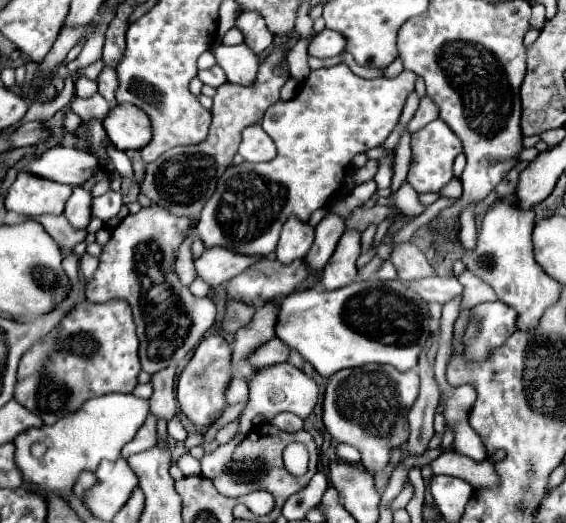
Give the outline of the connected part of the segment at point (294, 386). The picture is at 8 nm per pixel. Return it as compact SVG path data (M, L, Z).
M287 363L287 365L273 365L267 369L259 369L255 377L249 381L249 403L243 415L239 417L237 435L249 433L249 429L253 427L253 417L257 413L263 413L265 421L271 421L281 411L291 411L291 413L297 413L301 419L307 419L313 407L317 405L317 399L319 399L317 383L309 375L305 375L301 369L297 369L295 365Z

